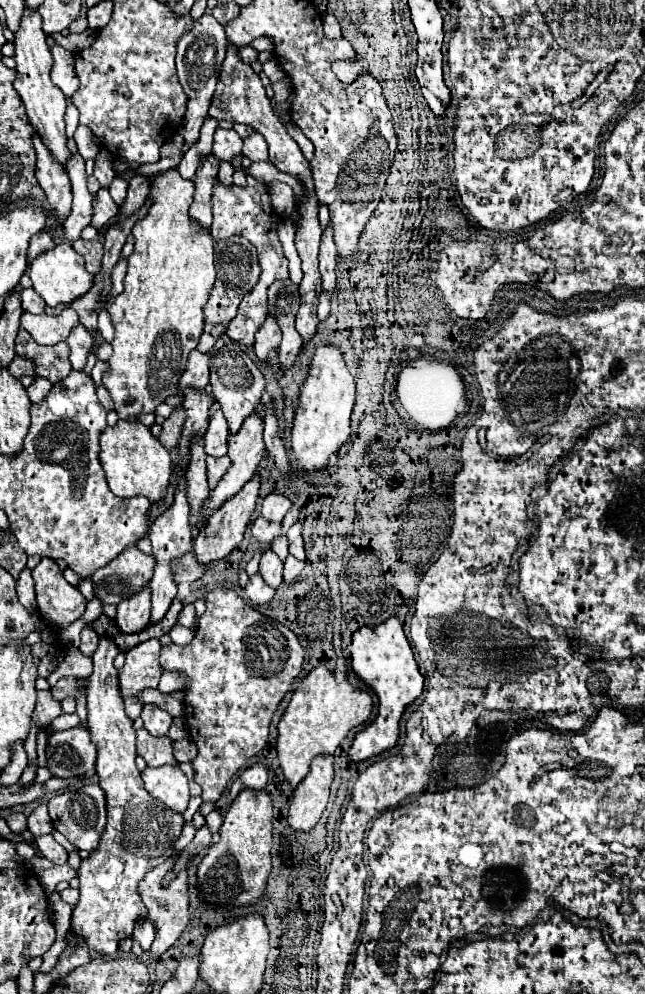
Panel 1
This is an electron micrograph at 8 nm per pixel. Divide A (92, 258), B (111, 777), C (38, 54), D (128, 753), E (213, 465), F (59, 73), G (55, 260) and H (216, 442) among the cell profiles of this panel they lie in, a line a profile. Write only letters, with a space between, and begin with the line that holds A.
A
B D
C
E
F
G
H

